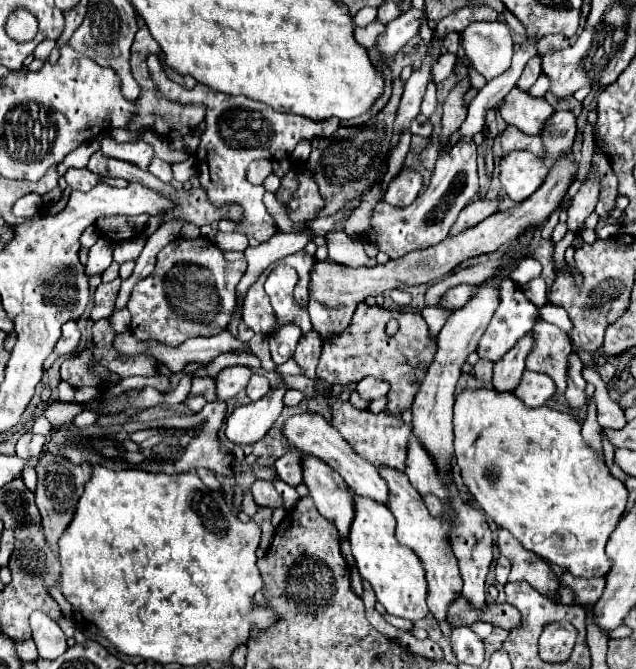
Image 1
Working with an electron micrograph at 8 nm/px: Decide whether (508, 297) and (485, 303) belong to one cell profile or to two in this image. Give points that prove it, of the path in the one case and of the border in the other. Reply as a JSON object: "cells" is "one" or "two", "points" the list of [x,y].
{"cells":"two","points":[[475,352],[483,333],[487,330],[493,313],[495,313],[495,309],[498,307],[499,296],[495,282]]}

